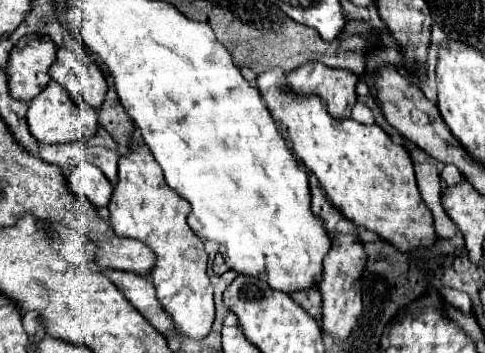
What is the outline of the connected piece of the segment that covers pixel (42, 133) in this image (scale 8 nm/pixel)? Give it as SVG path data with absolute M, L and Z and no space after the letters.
M49 82L45 90L29 102L27 124L29 124L29 132L41 144L63 144L63 142L73 142L73 140L85 142L85 138L95 136L99 128L99 118L93 106L87 106L85 102L77 104L65 88L61 88L57 82Z

